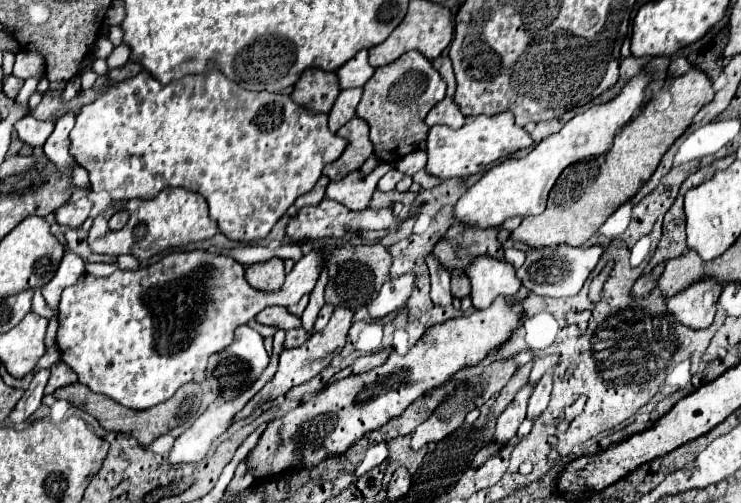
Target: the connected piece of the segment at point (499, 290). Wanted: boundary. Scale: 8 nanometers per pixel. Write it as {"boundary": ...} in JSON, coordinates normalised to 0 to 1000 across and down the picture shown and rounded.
{"boundary":[[[649,507],[630,527],[630,551],[636,559],[636,594],[638,610],[655,614],[665,602],[668,590],[692,590],[703,563],[695,551],[695,531],[682,515],[665,515]]]}

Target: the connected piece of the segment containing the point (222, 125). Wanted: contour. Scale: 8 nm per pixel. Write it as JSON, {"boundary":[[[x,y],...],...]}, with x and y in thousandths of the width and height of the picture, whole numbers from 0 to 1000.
{"boundary":[[[282,137],[279,149],[250,149],[242,161],[231,161],[228,169],[215,165],[212,157],[206,157],[201,145],[188,145],[171,161],[155,165],[139,193],[134,193],[128,205],[112,213],[112,221],[104,229],[101,252],[93,268],[96,276],[96,292],[93,304],[99,308],[99,316],[115,332],[120,340],[120,356],[123,356],[123,376],[126,380],[144,380],[150,388],[152,400],[174,400],[174,396],[206,396],[220,372],[250,372],[255,380],[266,380],[271,384],[279,404],[282,404],[282,427],[285,435],[296,447],[298,463],[304,463],[309,475],[314,479],[344,479],[344,475],[355,475],[368,447],[385,427],[385,419],[395,408],[395,400],[412,384],[417,384],[428,356],[433,352],[433,340],[441,324],[449,324],[452,316],[460,312],[460,304],[466,300],[466,276],[447,264],[441,252],[441,229],[439,225],[425,225],[417,221],[412,213],[404,213],[401,205],[393,201],[390,189],[377,189],[377,185],[360,185],[360,181],[331,181],[325,177],[320,165],[309,161],[301,145],[296,145],[293,137]]]}

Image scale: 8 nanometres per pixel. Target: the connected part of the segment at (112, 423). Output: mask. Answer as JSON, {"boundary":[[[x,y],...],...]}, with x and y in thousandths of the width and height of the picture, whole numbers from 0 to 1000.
{"boundary":[[[258,757],[258,761],[250,761],[247,769],[242,769],[242,777],[225,793],[223,801],[206,809],[206,813],[198,813],[198,817],[177,817],[177,813],[169,813],[169,809],[161,809],[161,801],[152,801],[152,793],[144,793],[144,785],[134,785],[134,781],[123,781],[120,769],[112,769],[109,761],[101,761],[101,765],[90,765],[90,769],[82,769],[72,781],[74,793],[88,793],[93,797],[96,805],[117,817],[120,825],[126,825],[134,845],[142,853],[142,857],[155,857],[155,861],[171,861],[177,869],[182,869],[190,885],[198,885],[204,881],[206,873],[212,873],[215,865],[223,865],[228,861],[231,853],[247,845],[255,829],[260,829],[271,805],[271,765]]]}

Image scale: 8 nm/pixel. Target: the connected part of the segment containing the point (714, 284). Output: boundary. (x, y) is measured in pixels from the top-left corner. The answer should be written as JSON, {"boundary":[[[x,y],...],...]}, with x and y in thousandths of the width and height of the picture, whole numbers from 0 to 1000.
{"boundary":[[[946,555],[927,575],[903,590],[903,618],[927,650],[951,654],[962,642],[976,563],[968,555]]]}

